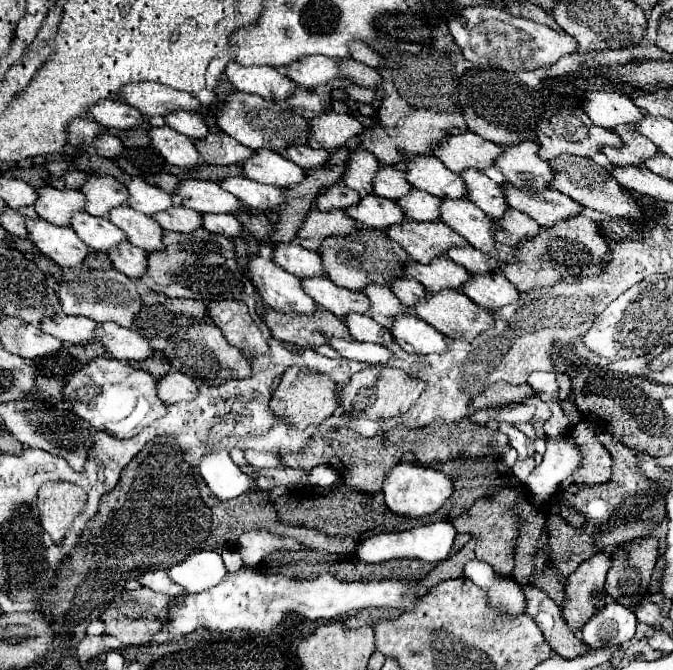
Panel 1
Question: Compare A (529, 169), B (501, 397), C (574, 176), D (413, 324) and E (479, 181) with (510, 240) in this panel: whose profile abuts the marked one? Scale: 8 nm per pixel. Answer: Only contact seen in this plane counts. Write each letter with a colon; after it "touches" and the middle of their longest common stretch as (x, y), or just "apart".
A: apart
B: apart
C: apart
D: apart
E: touches (501, 217)

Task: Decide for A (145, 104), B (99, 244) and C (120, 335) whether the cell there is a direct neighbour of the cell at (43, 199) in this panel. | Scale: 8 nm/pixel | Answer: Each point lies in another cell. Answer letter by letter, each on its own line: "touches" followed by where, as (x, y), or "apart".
A: apart
B: touches (72, 215)
C: apart

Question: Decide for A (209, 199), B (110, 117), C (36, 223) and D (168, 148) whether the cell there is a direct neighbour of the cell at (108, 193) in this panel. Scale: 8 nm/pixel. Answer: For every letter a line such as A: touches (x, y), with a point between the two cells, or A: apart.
A: apart
B: apart
C: apart
D: apart

